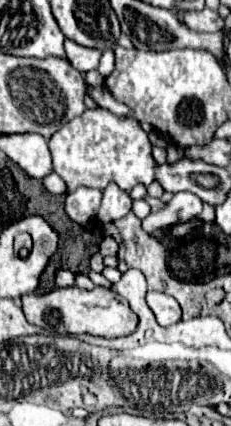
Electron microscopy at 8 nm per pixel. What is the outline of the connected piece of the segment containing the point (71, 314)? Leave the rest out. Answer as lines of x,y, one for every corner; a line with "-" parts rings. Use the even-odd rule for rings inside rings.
77,286
57,288
43,296
27,294
21,298
21,302
23,302
23,312
27,316
27,322
43,330
49,330
53,334
93,334
103,338
119,338
119,336
133,334
139,324
137,314
129,308
123,296
99,286
93,290
81,290

